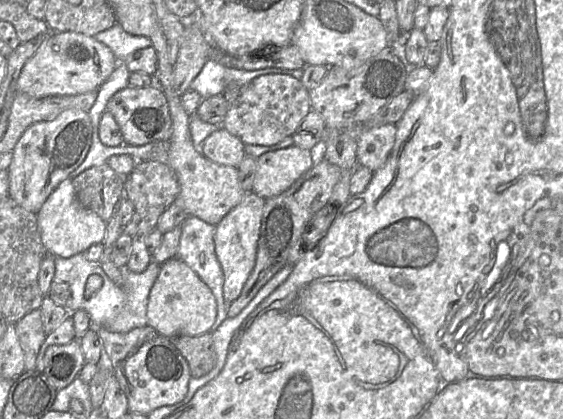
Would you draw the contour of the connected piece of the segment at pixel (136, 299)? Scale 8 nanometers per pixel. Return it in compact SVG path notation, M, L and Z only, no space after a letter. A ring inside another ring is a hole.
M152 260L145 271L135 273L128 266L120 267L123 278L122 289L127 302L122 311L107 323L107 329L115 333L127 333L135 328L147 326L147 306L150 291L159 275L159 267Z

